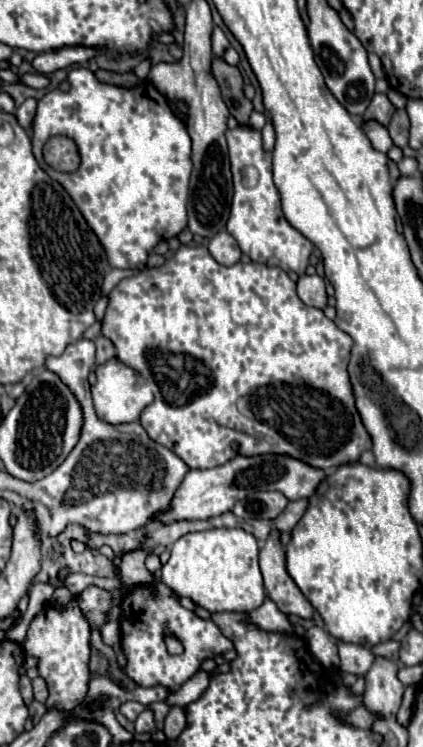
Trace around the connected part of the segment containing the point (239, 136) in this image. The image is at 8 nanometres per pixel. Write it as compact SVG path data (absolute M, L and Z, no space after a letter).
M238 126L226 132L226 140L234 176L234 200L226 224L228 234L254 262L278 266L286 272L296 272L298 276L302 276L310 262L312 242L304 238L294 226L290 226L290 222L282 214L280 196L270 178L270 152L262 148L262 134L258 130L252 130L250 126Z

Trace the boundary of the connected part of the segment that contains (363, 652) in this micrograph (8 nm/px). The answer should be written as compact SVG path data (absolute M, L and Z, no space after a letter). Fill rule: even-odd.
M336 640L338 644L338 652L340 652L340 666L342 666L342 672L348 672L348 674L354 674L354 676L364 676L372 662L374 662L374 654L360 646L360 644L346 644L346 642L340 642Z

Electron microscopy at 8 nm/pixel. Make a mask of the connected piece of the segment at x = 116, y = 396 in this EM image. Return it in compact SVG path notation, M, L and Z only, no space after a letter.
M112 358L100 364L96 384L92 386L92 400L100 420L106 420L108 424L124 424L124 422L136 422L142 410L154 400L154 394L140 372L122 364L118 358Z

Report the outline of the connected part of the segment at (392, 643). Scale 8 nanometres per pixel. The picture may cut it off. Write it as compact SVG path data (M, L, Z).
M388 640L388 642L382 642L382 644L374 646L372 652L376 656L394 656L394 654L398 654L398 648L400 648L398 640Z

